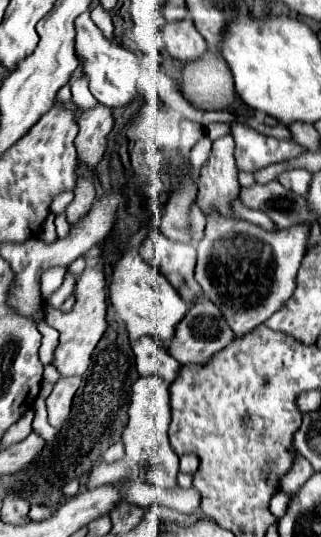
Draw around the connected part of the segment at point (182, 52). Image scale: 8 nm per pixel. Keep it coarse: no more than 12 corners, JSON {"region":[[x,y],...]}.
{"region":[[191,18],[165,24],[165,48],[177,60],[195,60],[207,42]]}

